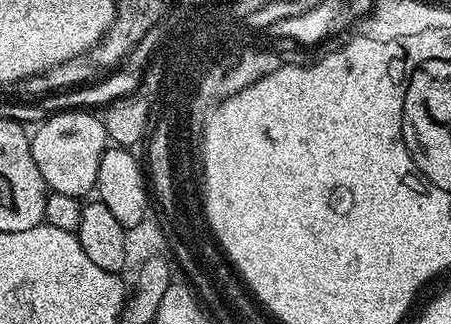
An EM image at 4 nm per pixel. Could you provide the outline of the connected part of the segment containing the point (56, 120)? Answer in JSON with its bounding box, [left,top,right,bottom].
[30,112,108,199]

